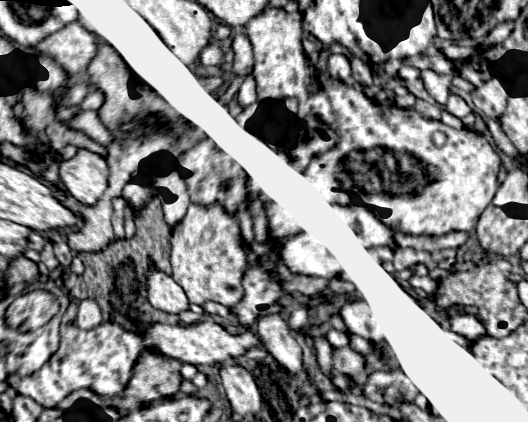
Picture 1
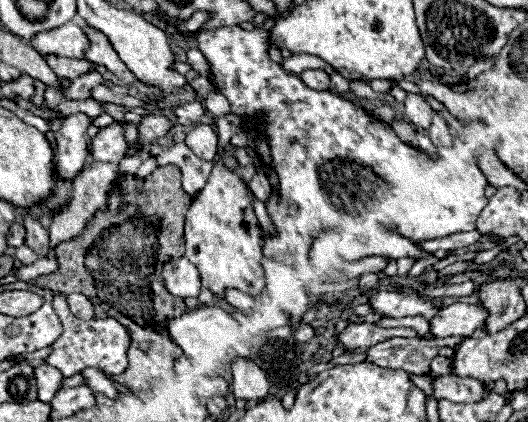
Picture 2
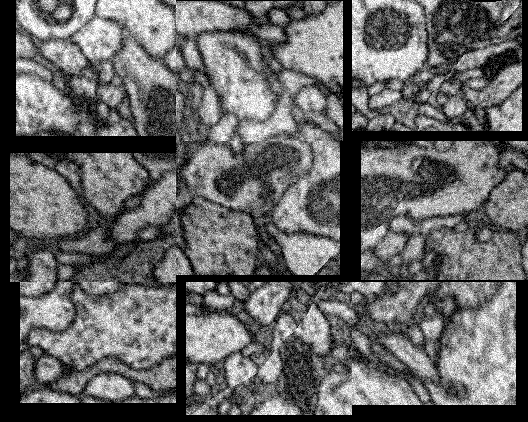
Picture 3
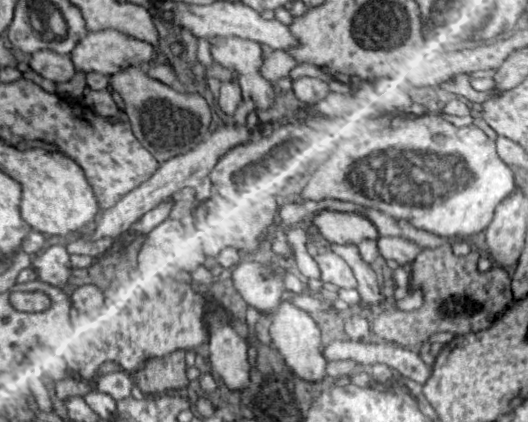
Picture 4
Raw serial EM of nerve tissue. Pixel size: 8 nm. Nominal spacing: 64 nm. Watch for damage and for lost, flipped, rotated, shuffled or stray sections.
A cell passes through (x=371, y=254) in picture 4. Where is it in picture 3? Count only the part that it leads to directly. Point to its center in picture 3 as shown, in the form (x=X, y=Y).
(x=365, y=261)

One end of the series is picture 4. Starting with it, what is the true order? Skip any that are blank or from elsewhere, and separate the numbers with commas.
4, 3, 1, 2

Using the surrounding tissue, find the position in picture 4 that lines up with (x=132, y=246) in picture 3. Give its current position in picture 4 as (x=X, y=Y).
(x=127, y=231)

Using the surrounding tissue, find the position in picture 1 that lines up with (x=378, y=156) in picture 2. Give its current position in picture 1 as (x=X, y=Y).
(x=400, y=136)

